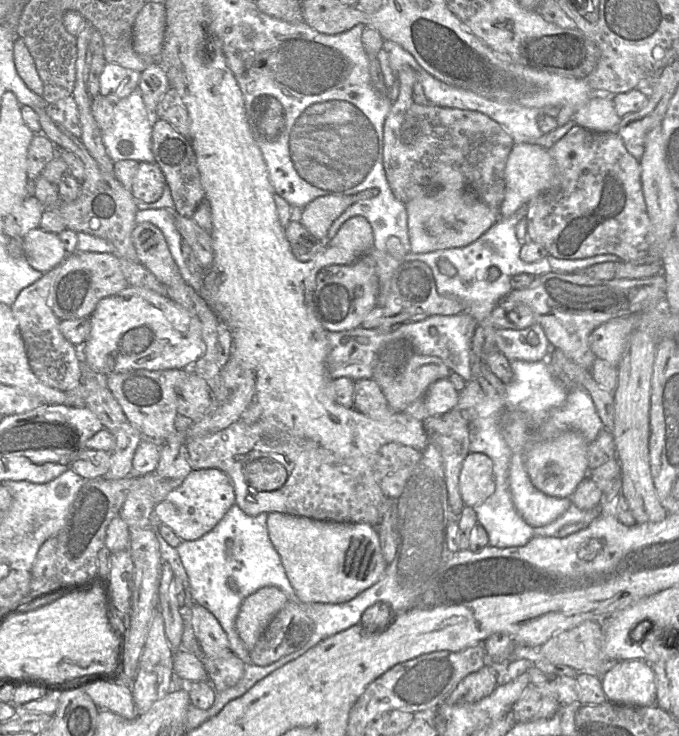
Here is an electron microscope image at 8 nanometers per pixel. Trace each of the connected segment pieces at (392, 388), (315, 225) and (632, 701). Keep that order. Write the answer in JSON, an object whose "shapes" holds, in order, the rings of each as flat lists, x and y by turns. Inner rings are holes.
{"shapes":[[[404,336,386,342,378,350,372,379,380,387,389,407,395,412,405,412,410,405,423,399,432,383,449,378,450,372,440,358,420,354,412,340]],[[321,196,303,208,301,223,317,239,327,237,333,221,352,203,352,197]],[[619,661,600,677,608,701,631,706,656,704,656,676,644,661]]]}

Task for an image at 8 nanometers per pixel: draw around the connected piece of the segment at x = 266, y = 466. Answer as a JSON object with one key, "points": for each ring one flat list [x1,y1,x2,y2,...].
{"points":[[262,457,245,465,245,480,258,491,280,489,287,480,285,466,270,457]]}

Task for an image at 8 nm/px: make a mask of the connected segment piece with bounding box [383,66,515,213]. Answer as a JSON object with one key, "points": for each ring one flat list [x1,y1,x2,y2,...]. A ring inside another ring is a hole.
{"points":[[404,66,398,73,398,79,400,83,400,89,398,91,398,95,395,101,391,106,391,109,388,113,388,116,384,124,384,148,383,148,383,164,385,174,388,184,395,197,403,204,407,204,410,200,416,197,435,191,438,188,438,174,441,171,441,169,447,168,448,166,455,166,463,174,468,189,472,193,474,193,479,200,481,200,491,209,499,213,505,191,505,166,507,158,511,152,511,149,515,144,511,136,509,136,508,133,505,132,497,122,493,121,491,118,489,118,483,113,472,110,441,107,431,103,424,94,418,74,411,67]]}

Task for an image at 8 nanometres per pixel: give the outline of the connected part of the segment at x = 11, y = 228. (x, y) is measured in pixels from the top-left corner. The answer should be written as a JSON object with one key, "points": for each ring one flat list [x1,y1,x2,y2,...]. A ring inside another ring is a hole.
{"points":[[30,194,17,208,4,218,4,233,23,238,30,230,40,227,44,206]]}

